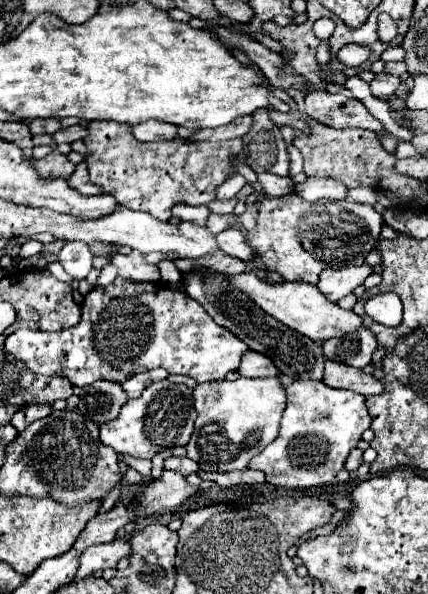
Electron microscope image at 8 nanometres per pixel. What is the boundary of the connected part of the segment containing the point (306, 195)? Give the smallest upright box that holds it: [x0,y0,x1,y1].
[295,177,347,201]

